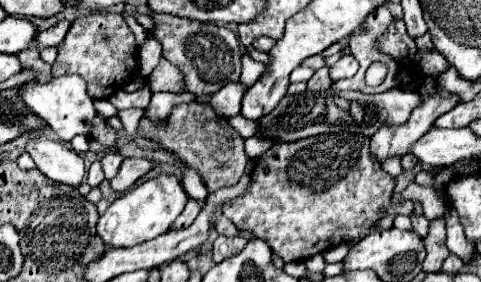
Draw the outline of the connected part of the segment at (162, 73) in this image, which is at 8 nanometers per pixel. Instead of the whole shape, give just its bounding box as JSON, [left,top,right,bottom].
[150,60,182,92]

